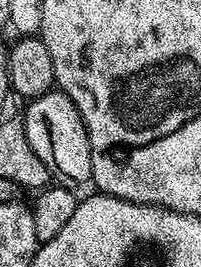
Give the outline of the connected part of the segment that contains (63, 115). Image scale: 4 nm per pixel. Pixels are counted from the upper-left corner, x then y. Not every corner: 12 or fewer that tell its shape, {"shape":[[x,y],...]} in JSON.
{"shape":[[60,91],[32,98],[31,147],[58,182],[93,180],[87,127]]}

